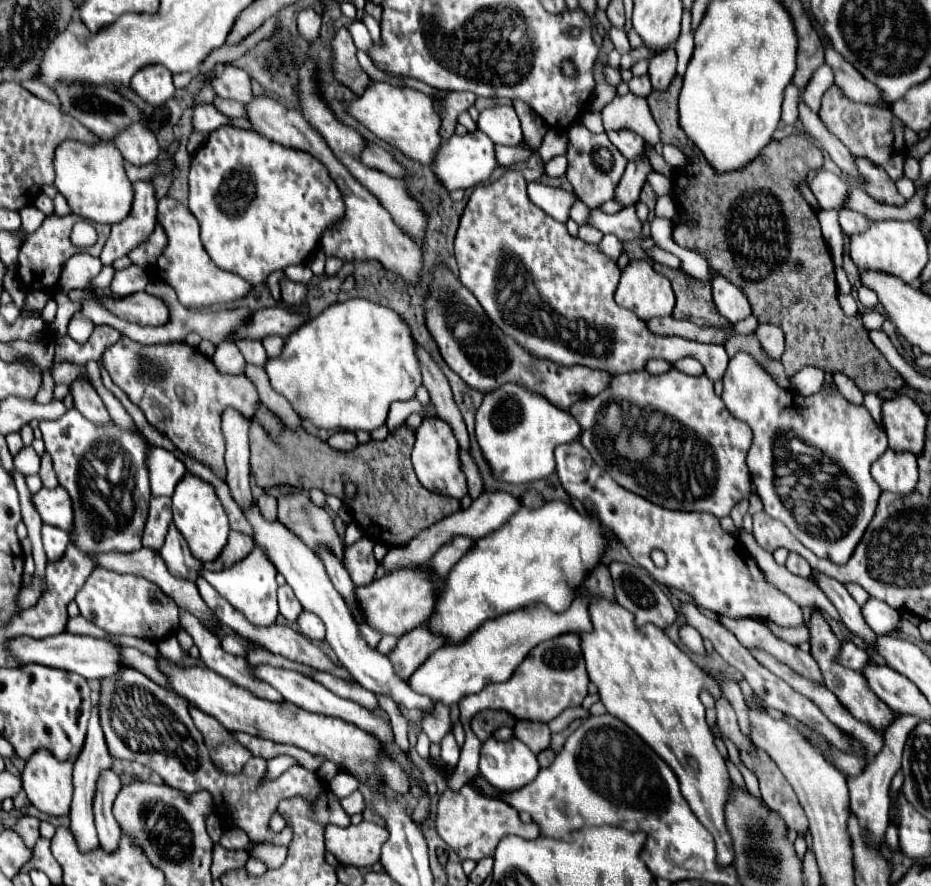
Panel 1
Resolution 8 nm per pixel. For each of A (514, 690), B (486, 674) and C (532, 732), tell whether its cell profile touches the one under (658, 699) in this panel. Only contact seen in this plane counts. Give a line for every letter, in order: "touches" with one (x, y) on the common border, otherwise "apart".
A: touches (583, 658)
B: touches (588, 614)
C: apart

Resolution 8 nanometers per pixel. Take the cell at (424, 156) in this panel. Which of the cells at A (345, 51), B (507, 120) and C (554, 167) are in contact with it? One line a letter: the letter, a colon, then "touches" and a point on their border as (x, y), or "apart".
A: touches (365, 89)
B: apart
C: apart

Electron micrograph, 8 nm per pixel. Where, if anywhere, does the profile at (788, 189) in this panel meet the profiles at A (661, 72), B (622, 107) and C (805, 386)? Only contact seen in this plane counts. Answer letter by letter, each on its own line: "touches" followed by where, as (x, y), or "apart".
A: touches (667, 87)
B: touches (654, 119)
C: touches (810, 365)

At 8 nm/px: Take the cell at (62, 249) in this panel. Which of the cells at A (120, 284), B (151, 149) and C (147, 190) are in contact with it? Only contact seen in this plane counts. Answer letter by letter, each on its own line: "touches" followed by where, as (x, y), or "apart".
A: apart
B: apart
C: touches (106, 240)

